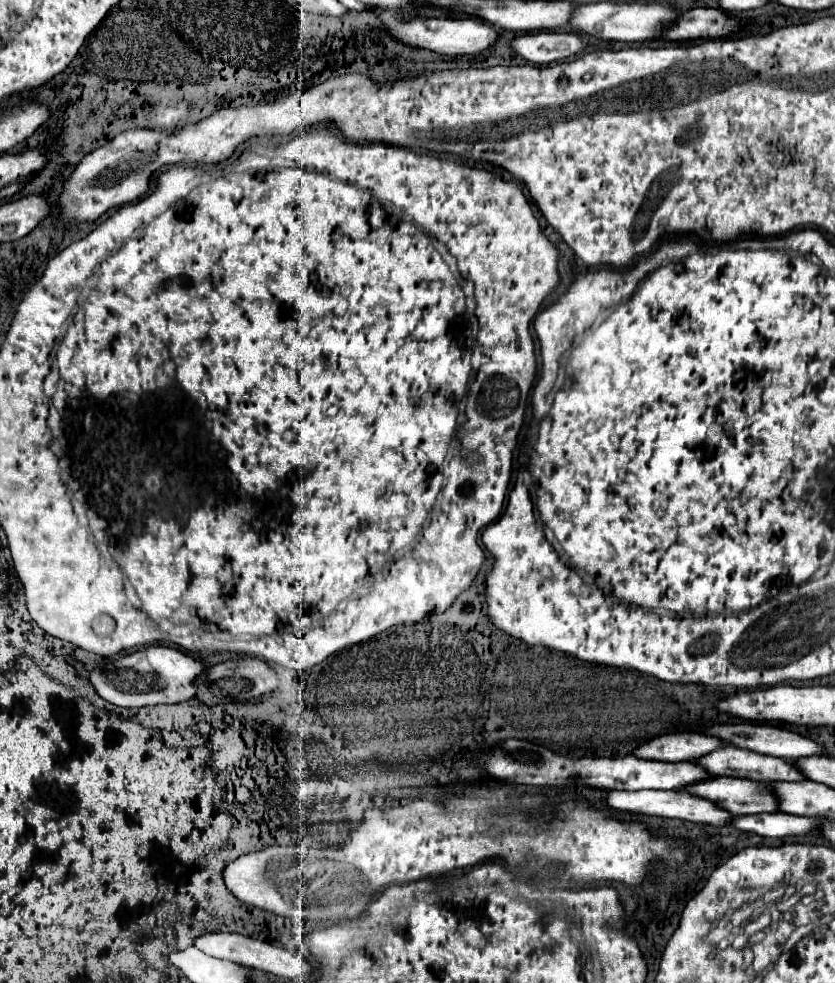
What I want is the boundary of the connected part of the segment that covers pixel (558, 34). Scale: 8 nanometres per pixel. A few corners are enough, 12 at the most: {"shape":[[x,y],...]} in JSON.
{"shape":[[537,31],[511,39],[535,65],[557,63],[585,49],[573,31]]}

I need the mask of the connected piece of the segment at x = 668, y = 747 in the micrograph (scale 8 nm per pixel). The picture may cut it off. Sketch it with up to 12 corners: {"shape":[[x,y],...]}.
{"shape":[[669,733],[631,755],[691,761],[727,743],[701,733]]}

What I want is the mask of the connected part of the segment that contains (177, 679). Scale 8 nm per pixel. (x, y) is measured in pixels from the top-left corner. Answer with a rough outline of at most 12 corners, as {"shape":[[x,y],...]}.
{"shape":[[149,645],[97,667],[89,683],[119,707],[181,703],[195,657]]}

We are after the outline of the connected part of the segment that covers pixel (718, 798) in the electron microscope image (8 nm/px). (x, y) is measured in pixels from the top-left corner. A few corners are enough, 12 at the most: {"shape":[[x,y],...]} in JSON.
{"shape":[[711,777],[683,787],[731,815],[773,813],[767,783]]}

